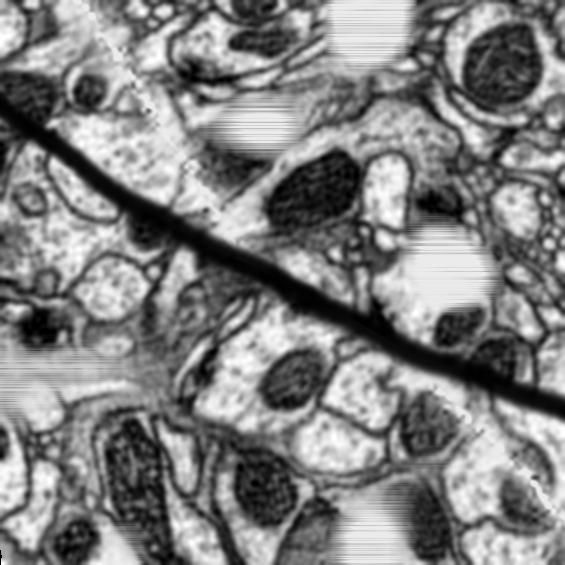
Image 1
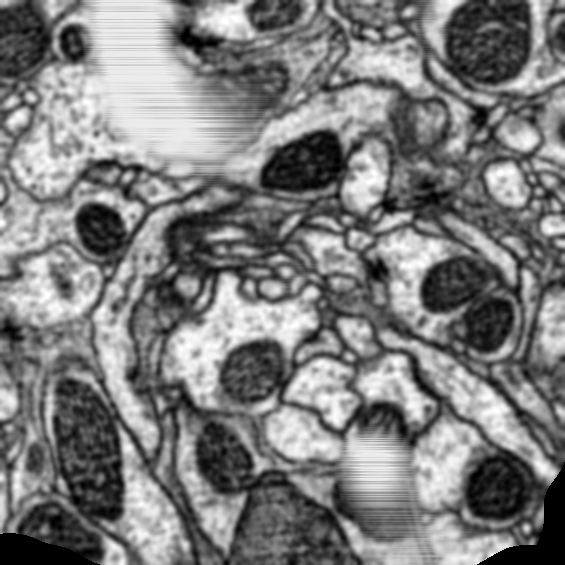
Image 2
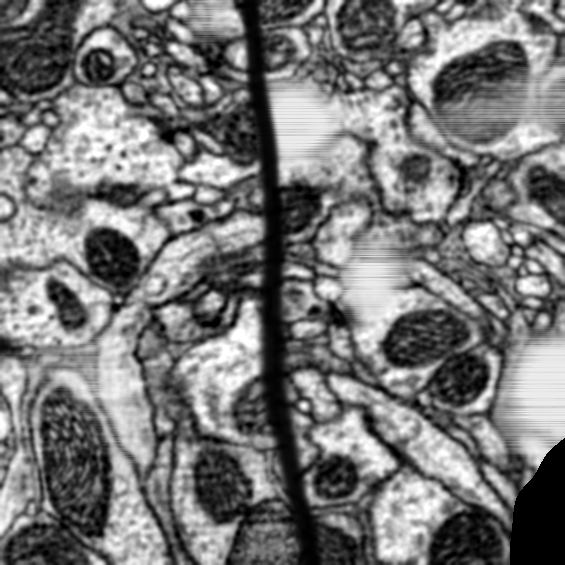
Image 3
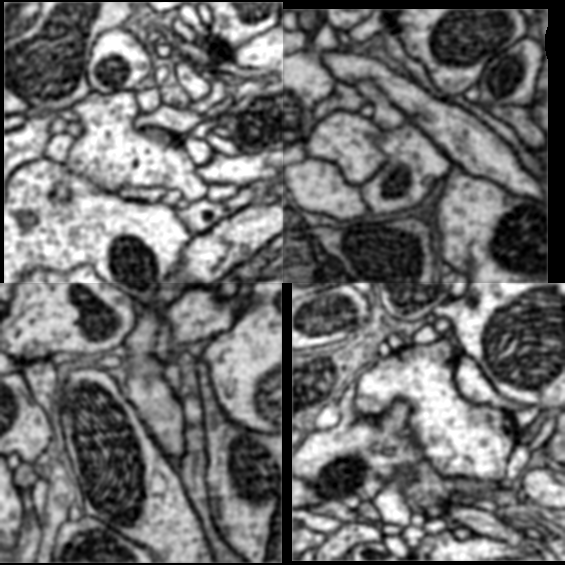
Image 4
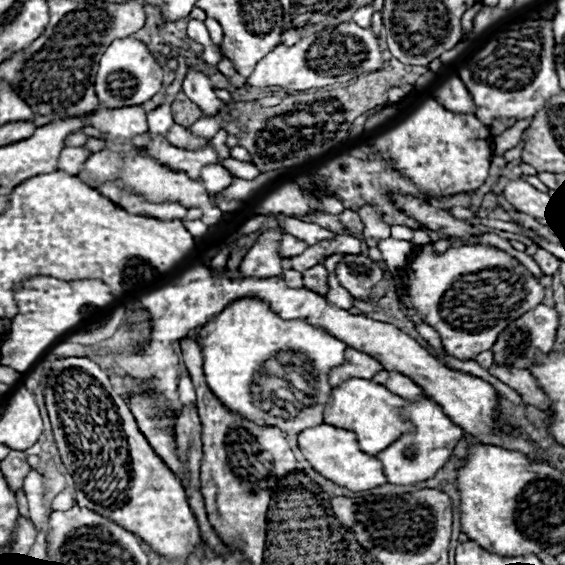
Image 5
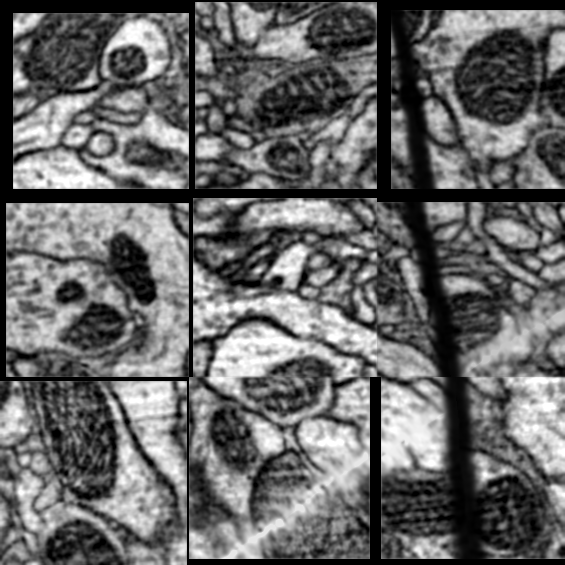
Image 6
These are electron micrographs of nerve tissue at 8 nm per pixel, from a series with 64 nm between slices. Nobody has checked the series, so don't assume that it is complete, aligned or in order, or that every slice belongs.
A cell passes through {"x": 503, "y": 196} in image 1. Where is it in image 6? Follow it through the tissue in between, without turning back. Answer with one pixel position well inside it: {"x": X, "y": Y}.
{"x": 513, "y": 235}

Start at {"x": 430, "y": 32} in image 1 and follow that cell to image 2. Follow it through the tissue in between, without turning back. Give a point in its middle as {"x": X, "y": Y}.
{"x": 410, "y": 11}

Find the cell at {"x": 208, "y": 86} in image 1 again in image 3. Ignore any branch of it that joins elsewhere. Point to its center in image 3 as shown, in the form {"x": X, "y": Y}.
{"x": 214, "y": 90}

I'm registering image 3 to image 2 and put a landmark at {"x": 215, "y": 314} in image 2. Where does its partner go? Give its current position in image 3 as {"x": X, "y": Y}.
{"x": 232, "y": 344}

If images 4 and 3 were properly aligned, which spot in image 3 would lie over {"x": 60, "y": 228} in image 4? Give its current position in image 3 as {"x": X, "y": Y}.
{"x": 37, "y": 218}

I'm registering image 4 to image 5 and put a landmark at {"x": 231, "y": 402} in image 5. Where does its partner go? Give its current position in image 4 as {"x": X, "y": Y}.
{"x": 238, "y": 410}

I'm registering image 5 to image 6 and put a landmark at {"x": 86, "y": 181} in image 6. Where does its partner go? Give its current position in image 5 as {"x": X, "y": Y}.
{"x": 89, "y": 205}

